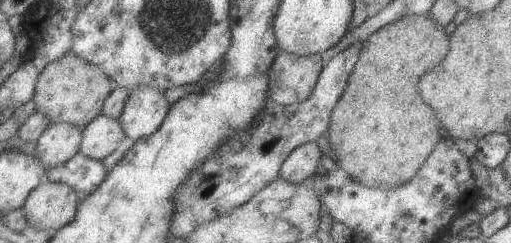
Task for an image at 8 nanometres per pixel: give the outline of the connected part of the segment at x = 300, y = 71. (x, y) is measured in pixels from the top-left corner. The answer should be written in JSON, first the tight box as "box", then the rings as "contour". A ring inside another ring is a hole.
{"box":[270,51,326,106],"contour":[[[283,51],[271,70],[270,98],[287,106],[307,102],[315,94],[326,65],[324,53],[299,56]]]}

